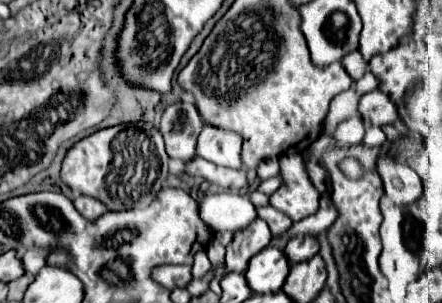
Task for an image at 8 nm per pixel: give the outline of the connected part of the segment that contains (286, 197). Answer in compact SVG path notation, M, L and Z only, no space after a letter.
M284 154L280 157L281 190L271 196L271 204L285 212L293 222L299 222L319 208L319 194L311 186L301 154Z

